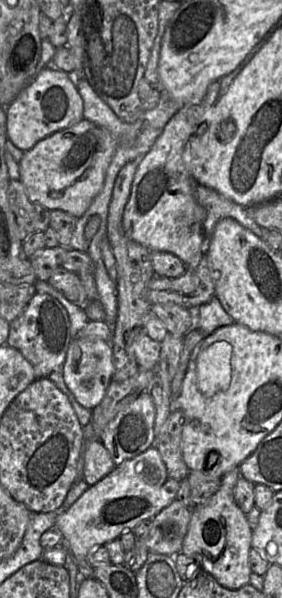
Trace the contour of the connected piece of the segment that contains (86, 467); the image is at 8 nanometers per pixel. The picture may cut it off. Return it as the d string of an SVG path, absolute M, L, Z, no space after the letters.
M99 440L85 443L83 450L83 479L95 485L116 467L109 451Z

